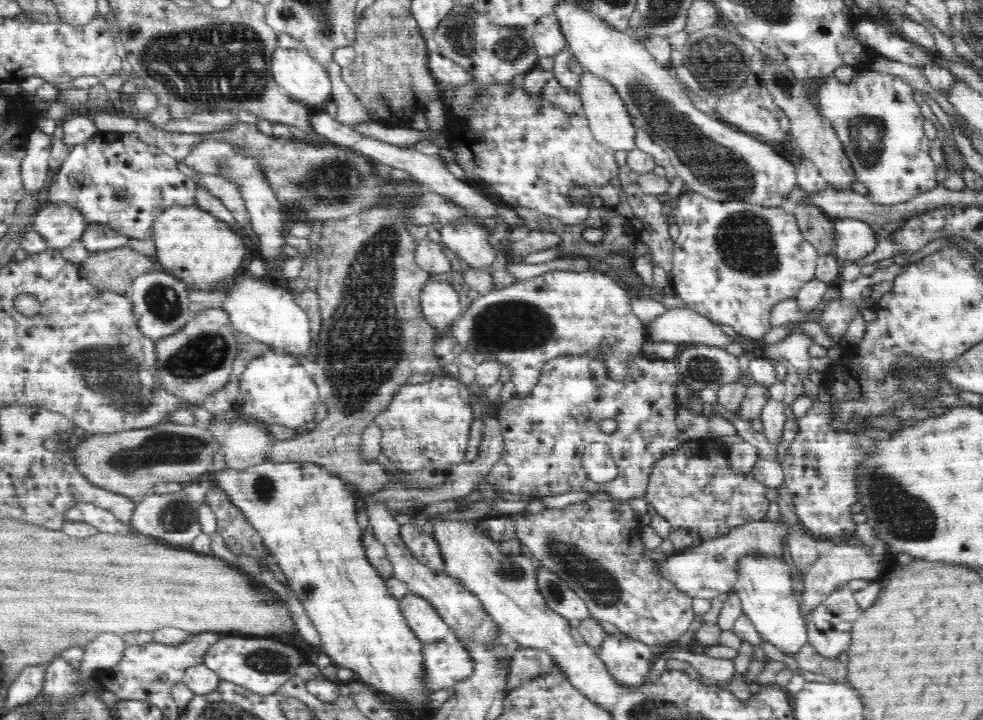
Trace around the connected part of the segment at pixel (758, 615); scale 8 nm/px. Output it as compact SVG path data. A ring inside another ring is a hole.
M746 555L736 565L738 580L733 590L741 601L743 614L753 623L760 636L776 649L792 656L809 644L806 621L798 611L793 567L784 558L772 555Z

